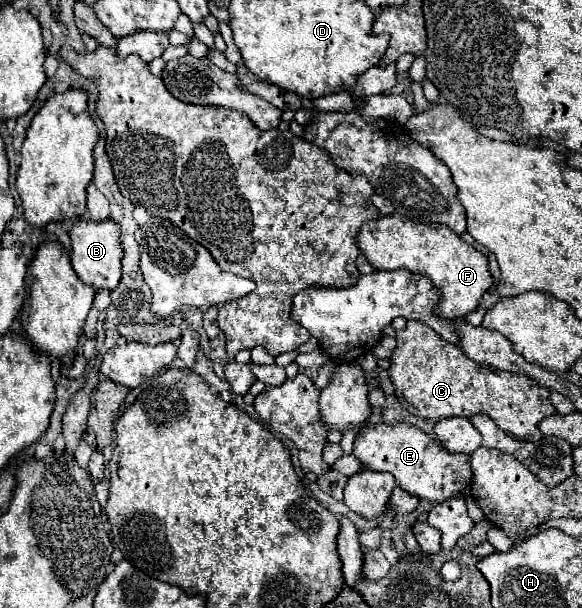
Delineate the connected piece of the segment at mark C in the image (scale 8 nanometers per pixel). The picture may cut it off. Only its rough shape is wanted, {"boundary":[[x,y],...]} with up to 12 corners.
{"boundary":[[408,321],[388,373],[412,415],[542,439],[550,389]]}

